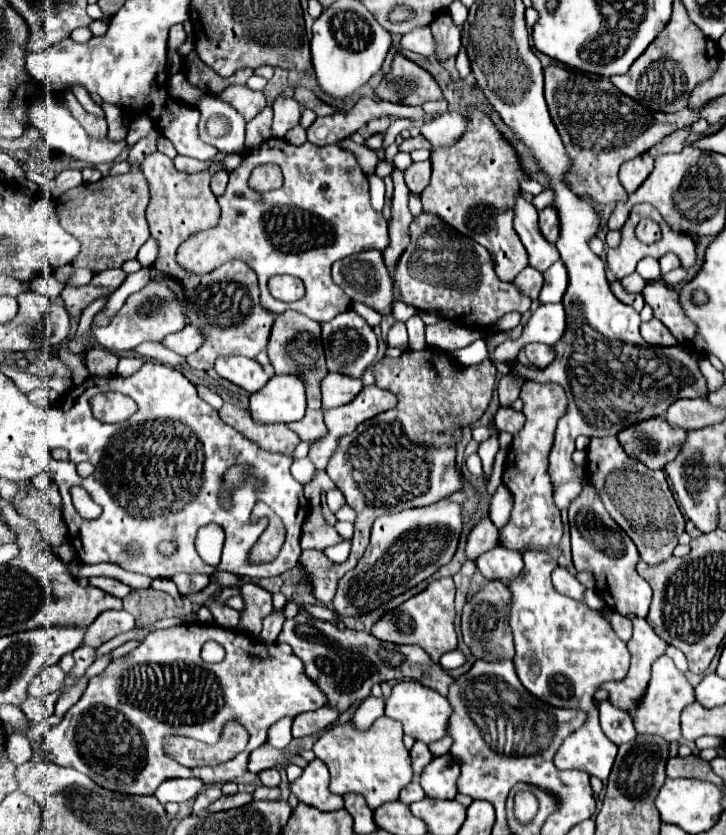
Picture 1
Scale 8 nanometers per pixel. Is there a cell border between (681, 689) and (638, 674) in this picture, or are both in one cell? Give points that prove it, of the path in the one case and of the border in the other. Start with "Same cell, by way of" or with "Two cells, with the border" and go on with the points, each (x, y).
Two cells, with the border (632, 715), (636, 705), (639, 703), (640, 697), (643, 697), (647, 689), (652, 665), (655, 663), (655, 660), (665, 655)

